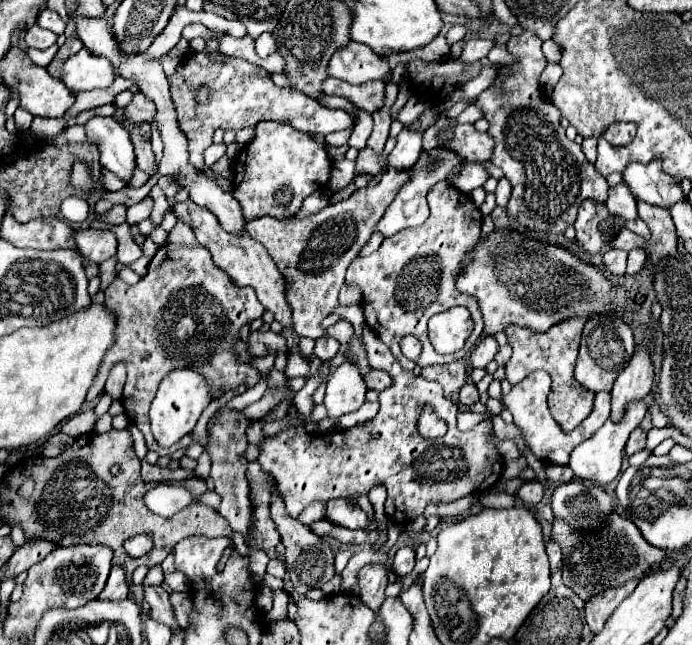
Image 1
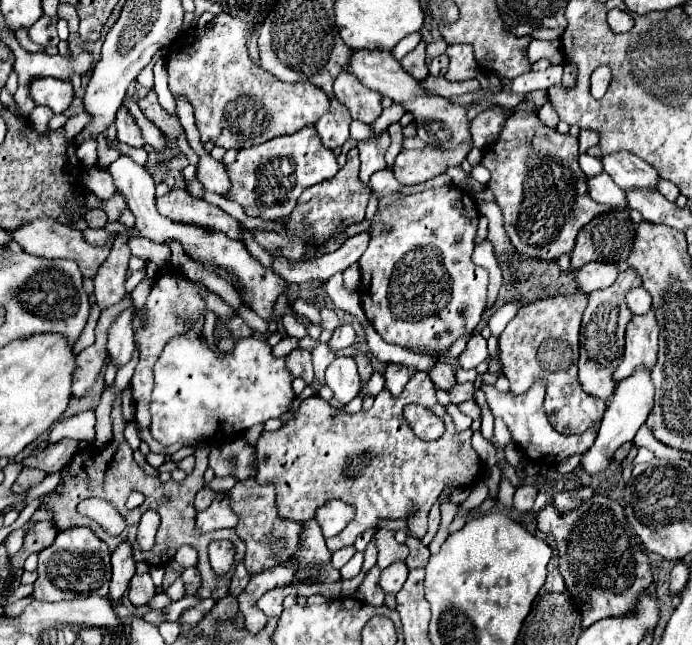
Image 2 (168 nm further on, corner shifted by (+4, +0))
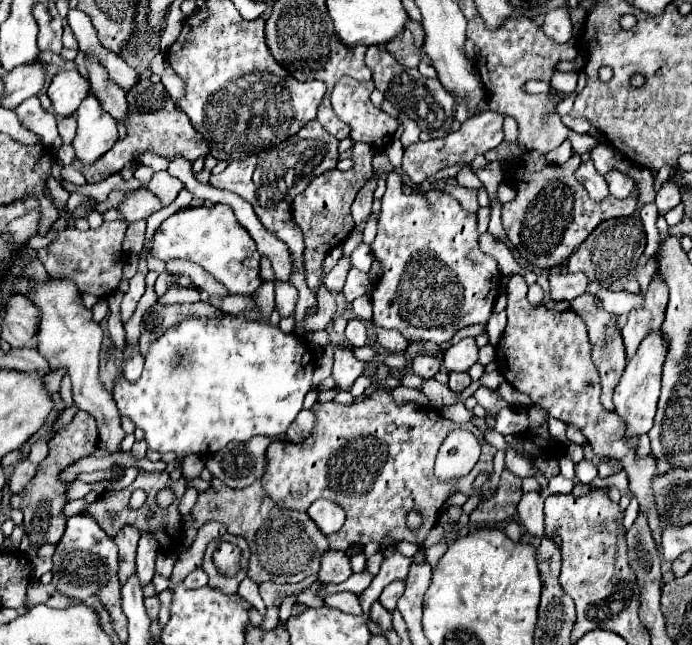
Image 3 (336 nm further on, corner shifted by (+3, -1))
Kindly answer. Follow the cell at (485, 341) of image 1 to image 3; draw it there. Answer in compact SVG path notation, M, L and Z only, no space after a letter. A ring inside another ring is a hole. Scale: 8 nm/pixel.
M466 337L458 341L444 353L444 367L448 373L468 371L476 361L478 361L478 347L474 337Z

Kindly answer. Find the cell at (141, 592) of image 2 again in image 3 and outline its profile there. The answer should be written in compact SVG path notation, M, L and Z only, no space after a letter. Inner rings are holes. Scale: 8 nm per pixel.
M142 533L138 541L138 555L136 555L136 571L138 571L138 579L142 585L148 585L152 581L156 557L158 557L156 539L152 539L152 535L148 533Z

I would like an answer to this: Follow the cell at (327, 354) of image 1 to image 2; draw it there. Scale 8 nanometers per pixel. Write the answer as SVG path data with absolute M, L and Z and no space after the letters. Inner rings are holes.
M343 324L343 326L339 326L339 328L333 332L333 336L331 336L331 340L329 340L329 348L331 348L333 352L337 352L337 350L343 350L343 348L351 346L353 340L355 340L355 330L351 328L351 324Z

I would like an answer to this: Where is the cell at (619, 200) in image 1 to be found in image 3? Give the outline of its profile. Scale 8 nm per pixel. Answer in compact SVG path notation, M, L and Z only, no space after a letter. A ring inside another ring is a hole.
M592 161L580 163L580 167L574 171L574 175L584 185L584 189L588 191L588 195L594 201L602 201L602 199L606 199L610 195L604 177L596 171L596 167L592 167Z

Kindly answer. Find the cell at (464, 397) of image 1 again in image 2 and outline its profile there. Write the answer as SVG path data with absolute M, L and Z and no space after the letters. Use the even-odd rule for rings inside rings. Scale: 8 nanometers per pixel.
M455 384L455 386L449 390L449 396L451 396L451 402L453 402L453 404L467 402L467 400L473 398L473 384Z

